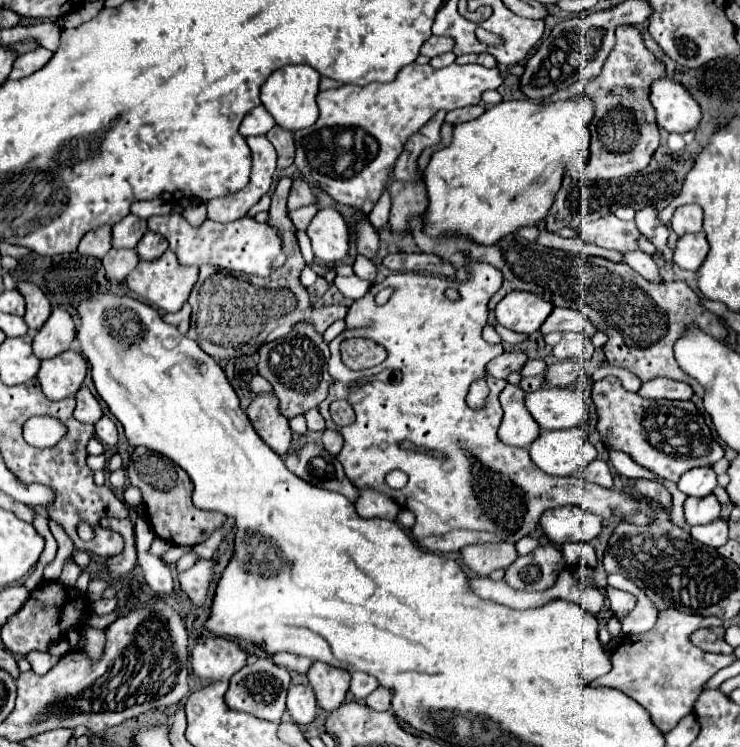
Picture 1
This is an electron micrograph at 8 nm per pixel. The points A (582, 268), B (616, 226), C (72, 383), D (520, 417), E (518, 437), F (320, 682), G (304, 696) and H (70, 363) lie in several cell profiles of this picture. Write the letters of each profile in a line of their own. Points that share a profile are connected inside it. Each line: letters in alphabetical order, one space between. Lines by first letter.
A
B
C H
D E
F
G

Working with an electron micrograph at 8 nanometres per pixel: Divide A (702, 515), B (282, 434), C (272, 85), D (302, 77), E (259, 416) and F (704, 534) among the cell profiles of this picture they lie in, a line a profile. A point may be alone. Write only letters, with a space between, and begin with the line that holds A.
A
B E
C D
F

